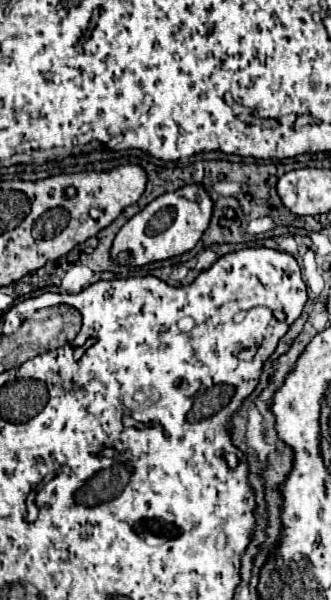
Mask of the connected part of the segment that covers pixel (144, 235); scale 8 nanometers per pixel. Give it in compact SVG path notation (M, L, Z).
M185 185L175 193L165 193L155 201L151 201L141 213L137 213L121 227L111 247L111 259L121 265L131 263L143 267L155 261L165 261L183 255L191 251L201 239L203 231L209 225L211 211L213 211L213 201L209 199L207 191L199 185Z

